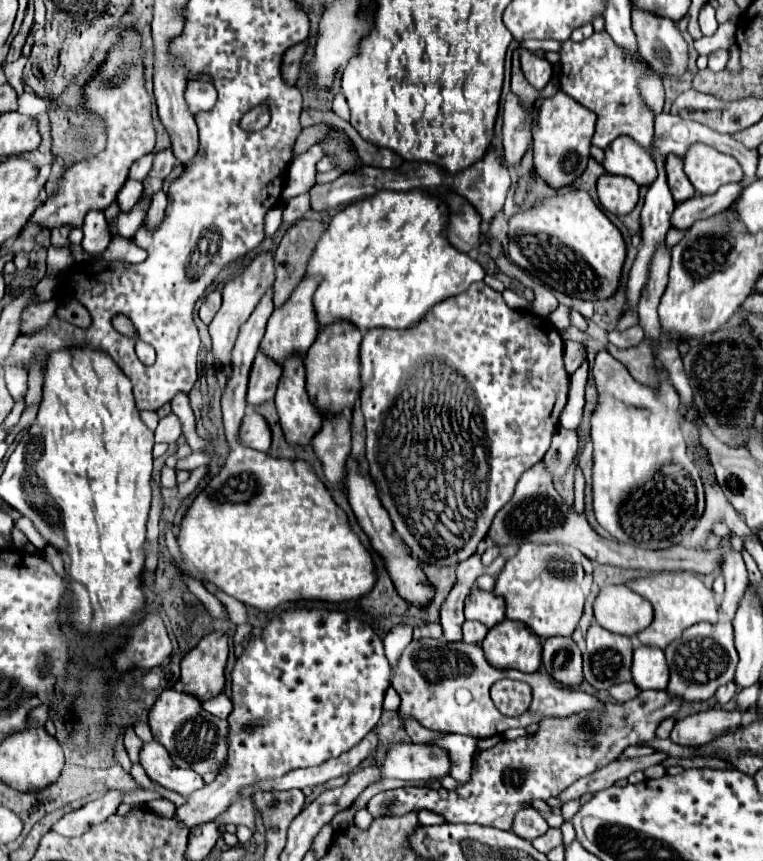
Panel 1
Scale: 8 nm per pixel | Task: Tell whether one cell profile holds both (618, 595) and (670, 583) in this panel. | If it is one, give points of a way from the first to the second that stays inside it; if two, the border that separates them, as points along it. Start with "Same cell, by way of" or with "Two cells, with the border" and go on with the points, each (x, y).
Two cells, with the border (627, 585), (628, 588), (631, 588), (636, 594), (643, 596), (654, 607), (654, 621), (648, 628), (636, 634), (634, 639)

